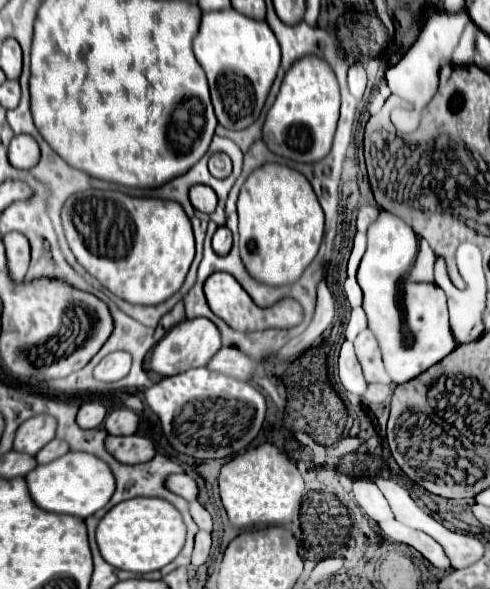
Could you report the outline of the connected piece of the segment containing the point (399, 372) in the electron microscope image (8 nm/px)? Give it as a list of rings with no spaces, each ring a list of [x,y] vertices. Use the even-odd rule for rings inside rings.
[[[381,210],[379,218],[367,230],[367,252],[357,270],[357,282],[363,290],[363,310],[367,314],[367,326],[369,330],[373,330],[379,342],[385,370],[395,384],[403,384],[419,376],[429,366],[443,360],[457,346],[447,318],[443,318],[437,328],[421,328],[419,332],[409,330],[409,334],[403,332],[405,320],[399,306],[399,280],[413,268],[417,248],[419,242],[413,228],[399,216]]]

